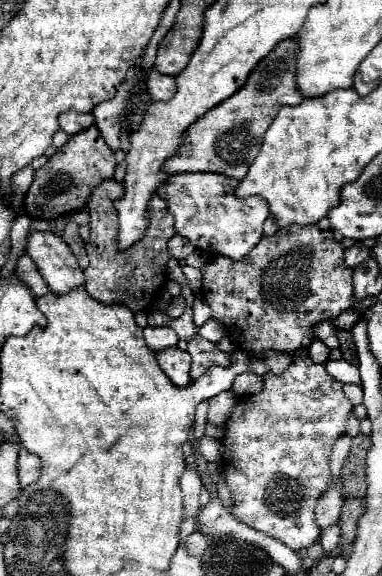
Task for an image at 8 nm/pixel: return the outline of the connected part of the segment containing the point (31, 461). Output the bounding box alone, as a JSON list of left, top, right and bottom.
[19,448,41,488]

